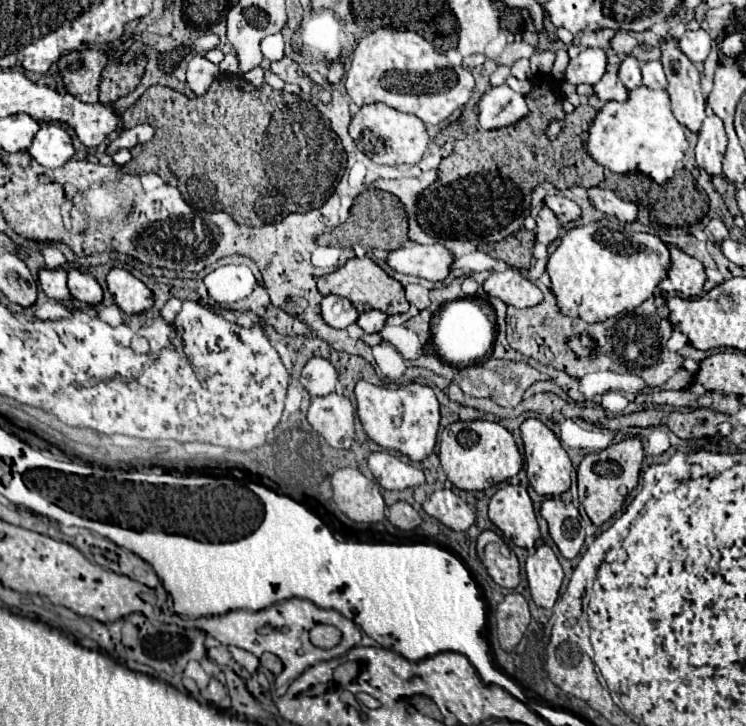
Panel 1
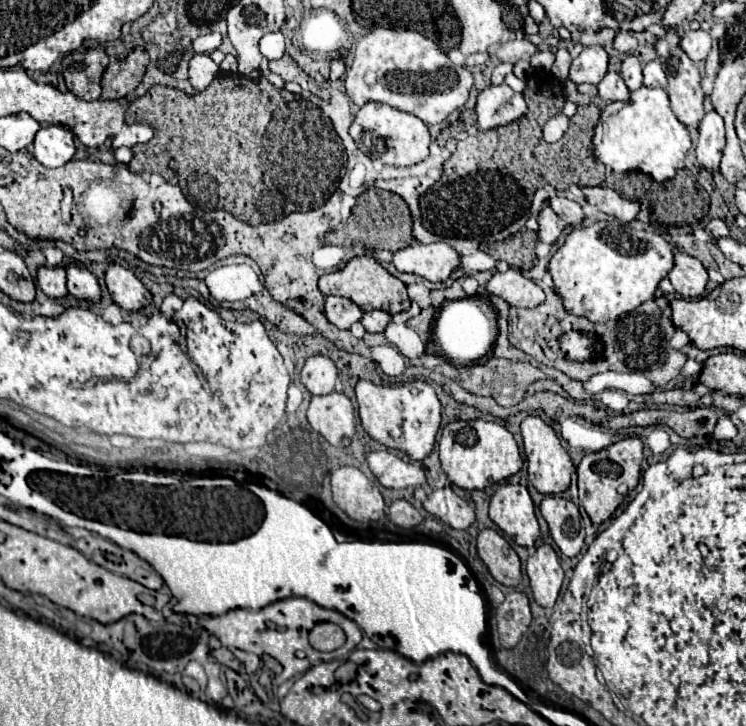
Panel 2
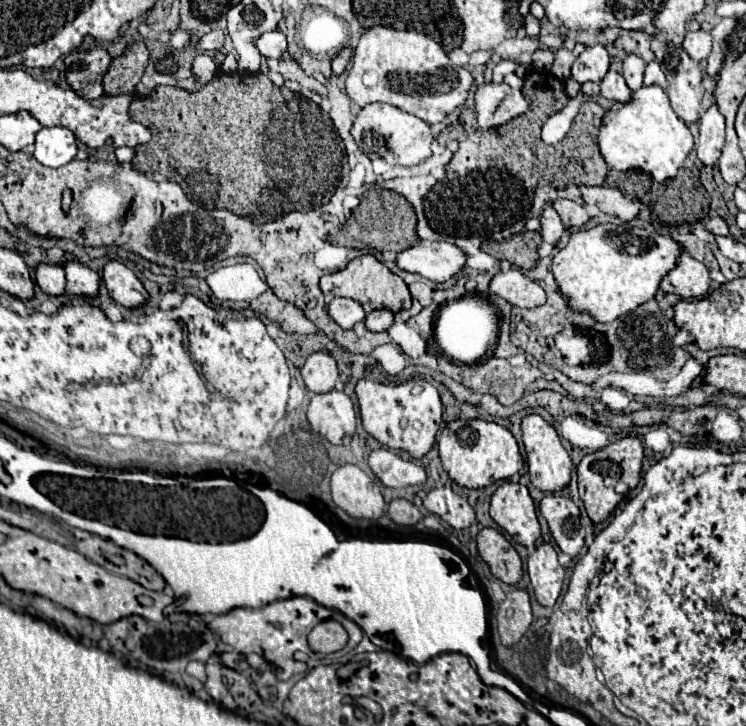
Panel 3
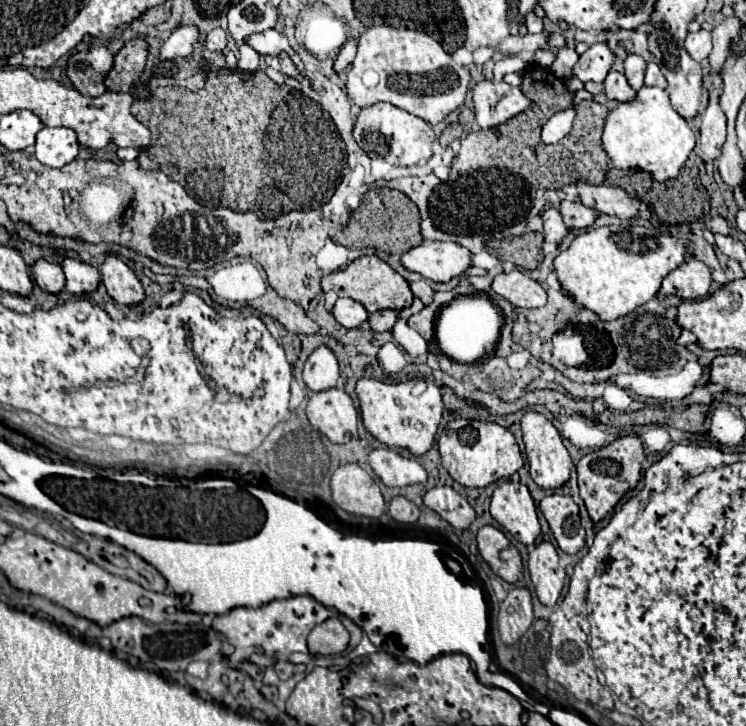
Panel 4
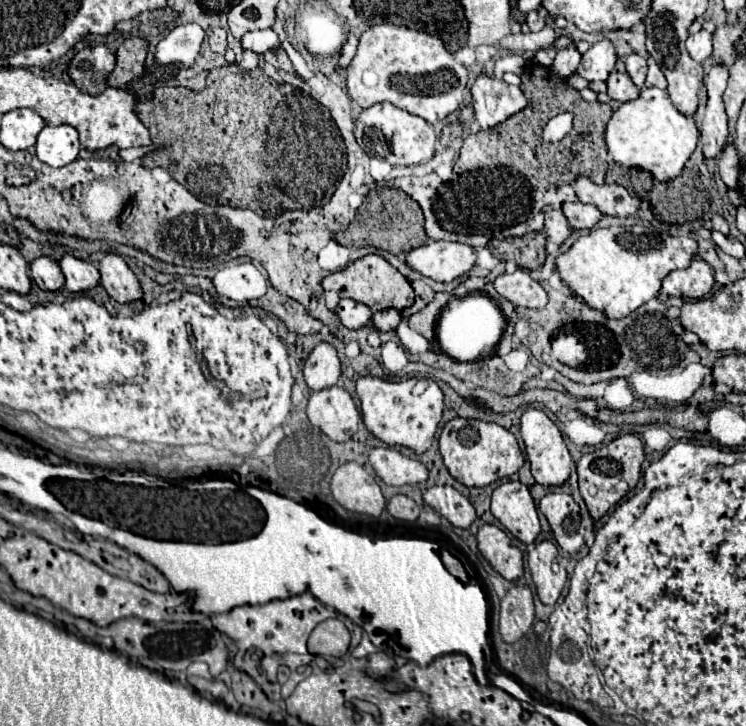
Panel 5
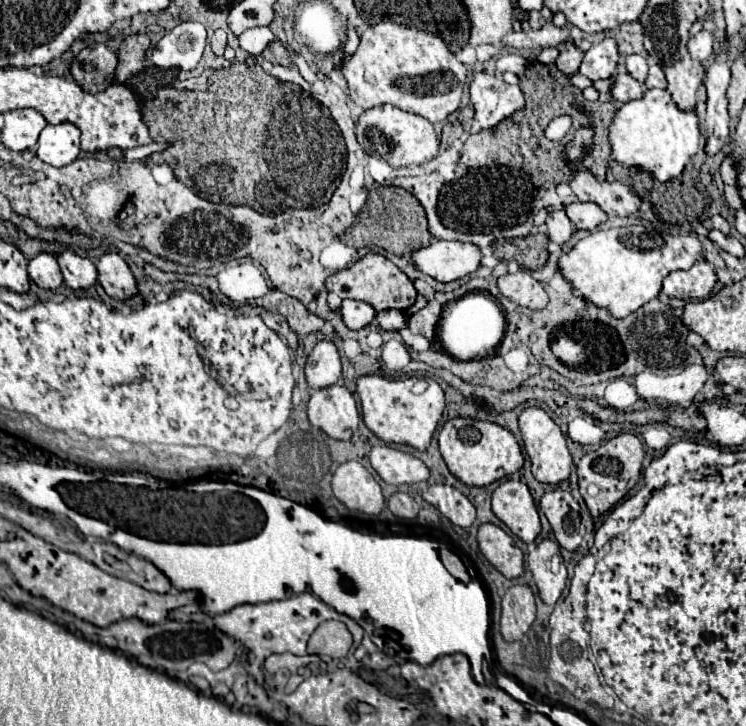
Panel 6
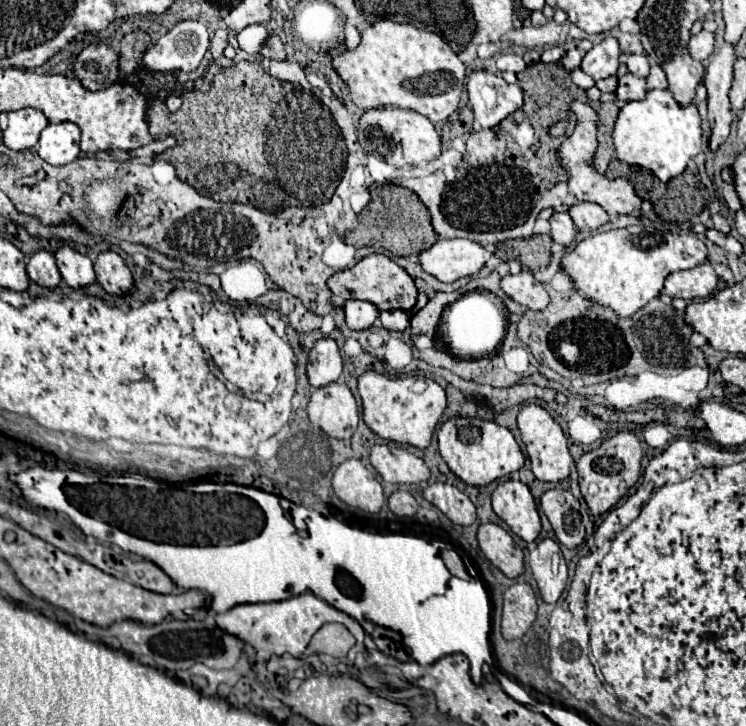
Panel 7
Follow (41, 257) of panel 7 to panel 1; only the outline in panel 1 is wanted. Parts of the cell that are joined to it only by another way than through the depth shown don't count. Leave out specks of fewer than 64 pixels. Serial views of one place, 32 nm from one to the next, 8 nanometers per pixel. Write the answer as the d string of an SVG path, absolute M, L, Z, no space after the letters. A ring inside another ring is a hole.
M42 268L38 272L38 282L48 298L54 298L54 300L70 298L70 292L66 288L66 270L64 268L56 268L56 270Z

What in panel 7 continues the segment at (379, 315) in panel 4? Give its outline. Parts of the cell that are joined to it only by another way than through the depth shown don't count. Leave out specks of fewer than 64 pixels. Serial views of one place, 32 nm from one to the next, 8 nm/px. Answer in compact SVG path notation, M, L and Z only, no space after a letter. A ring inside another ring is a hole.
M380 312L380 322L388 330L408 330L410 328L410 316L406 312Z

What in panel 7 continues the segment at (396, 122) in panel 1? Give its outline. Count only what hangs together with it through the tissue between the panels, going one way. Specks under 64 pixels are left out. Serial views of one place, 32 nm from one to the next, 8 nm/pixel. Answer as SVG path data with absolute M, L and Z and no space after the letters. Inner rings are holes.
M386 108L390 114L376 114L372 116L372 110L366 110L364 116L360 118L358 126L358 140L362 148L368 154L378 154L382 156L388 164L392 166L406 166L406 164L418 164L418 162L430 162L440 156L440 134L436 132L434 124L412 110L400 110L400 108Z

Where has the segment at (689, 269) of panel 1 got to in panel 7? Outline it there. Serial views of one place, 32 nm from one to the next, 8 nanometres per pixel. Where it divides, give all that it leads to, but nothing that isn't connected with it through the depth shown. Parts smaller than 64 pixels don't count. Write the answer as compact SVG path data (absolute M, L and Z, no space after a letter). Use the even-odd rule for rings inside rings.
M706 262L698 268L670 274L664 282L664 292L670 298L702 300L702 298L708 298L716 290L718 282L720 282L718 274L710 266L710 262Z

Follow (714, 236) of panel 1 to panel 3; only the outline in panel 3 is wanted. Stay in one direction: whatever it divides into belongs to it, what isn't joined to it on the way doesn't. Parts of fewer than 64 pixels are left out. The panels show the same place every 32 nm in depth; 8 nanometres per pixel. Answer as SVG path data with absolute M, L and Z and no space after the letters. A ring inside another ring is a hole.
M716 216L716 218L710 218L710 222L706 224L706 230L708 232L712 232L714 236L728 236L728 224L726 224L726 220L724 218L720 218L720 216Z

